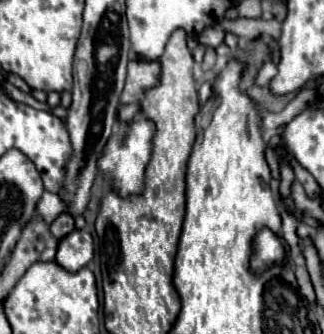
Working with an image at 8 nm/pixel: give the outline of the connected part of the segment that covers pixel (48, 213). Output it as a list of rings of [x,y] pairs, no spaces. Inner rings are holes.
[[[43,192],[41,200],[37,204],[39,214],[43,214],[43,218],[47,218],[49,224],[57,218],[57,214],[65,212],[67,208],[69,208],[69,204],[59,194],[53,194],[53,192]]]

